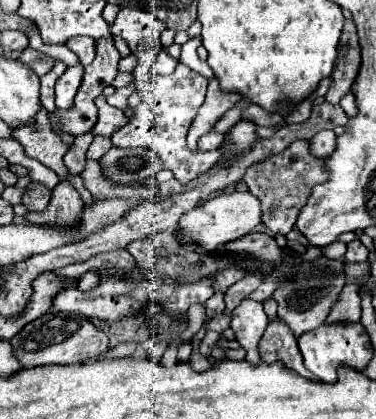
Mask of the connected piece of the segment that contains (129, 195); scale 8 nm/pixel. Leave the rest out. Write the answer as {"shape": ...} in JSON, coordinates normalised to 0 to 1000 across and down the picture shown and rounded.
{"shape":[[[231,382],[226,408],[213,420],[229,451],[258,475],[330,473],[383,480],[407,470],[407,458],[394,446],[332,446],[301,437],[269,413],[263,387],[253,382]]]}

